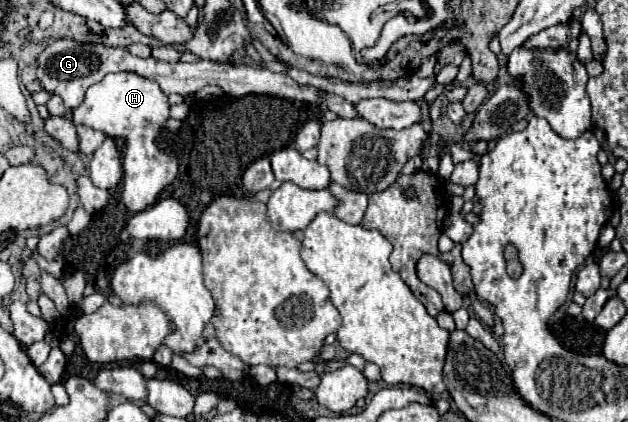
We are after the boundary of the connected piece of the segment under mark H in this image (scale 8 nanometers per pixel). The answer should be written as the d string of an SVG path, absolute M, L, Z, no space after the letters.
M110 73L102 81L94 83L80 107L72 109L72 121L76 125L86 125L98 129L114 139L124 139L126 150L123 157L122 201L132 211L144 211L154 205L160 191L168 187L178 175L178 161L172 157L160 159L158 135L170 117L168 97L160 93L160 87L146 77L136 77L136 73Z

